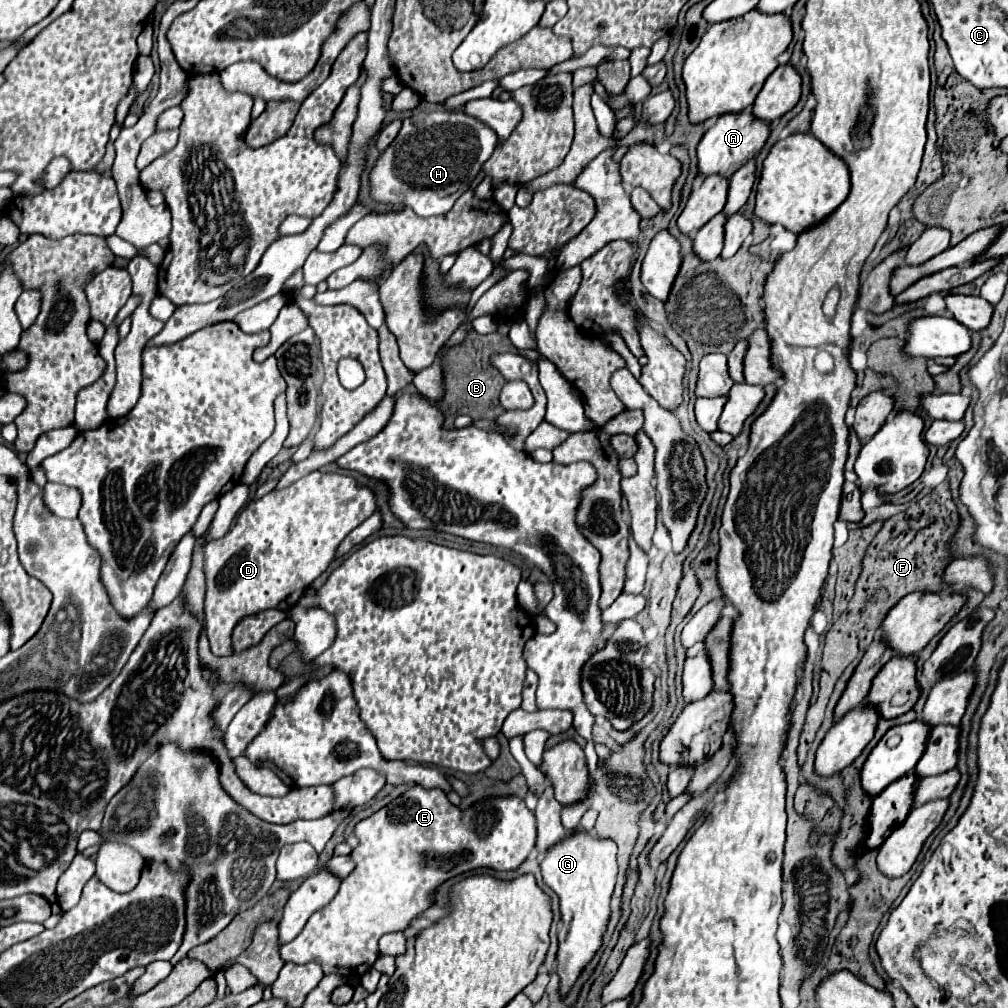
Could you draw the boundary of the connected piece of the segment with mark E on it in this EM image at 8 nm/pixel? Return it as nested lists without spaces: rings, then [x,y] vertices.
[[[420,784],[410,786],[402,796],[392,800],[388,806],[380,808],[372,816],[360,820],[354,826],[358,846],[350,852],[354,860],[354,870],[342,880],[334,900],[322,910],[314,912],[312,920],[304,930],[288,944],[280,948],[280,958],[284,962],[308,964],[318,962],[324,974],[342,974],[348,968],[372,968],[378,958],[378,938],[386,932],[404,930],[412,918],[422,914],[430,906],[432,890],[462,872],[474,868],[492,868],[492,870],[514,870],[518,868],[532,848],[536,846],[536,820],[534,812],[526,808],[524,800],[516,794],[494,796],[488,800],[476,802],[470,808],[458,808],[448,802],[446,794],[440,788],[420,788]]]

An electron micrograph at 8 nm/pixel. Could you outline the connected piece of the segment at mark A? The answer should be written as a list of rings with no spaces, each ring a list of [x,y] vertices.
[[[748,108],[738,114],[720,116],[716,124],[706,130],[698,144],[698,176],[708,178],[712,174],[718,174],[722,178],[730,178],[738,168],[742,168],[750,158],[754,158],[762,150],[768,134],[768,124],[754,120]]]

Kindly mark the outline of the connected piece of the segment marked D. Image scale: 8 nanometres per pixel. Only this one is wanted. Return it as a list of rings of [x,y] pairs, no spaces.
[[[310,472],[308,476],[296,480],[292,486],[270,492],[260,500],[250,502],[238,516],[236,524],[220,538],[204,546],[204,574],[206,574],[206,596],[204,596],[204,616],[206,632],[210,638],[210,650],[214,656],[230,656],[230,634],[236,622],[248,614],[256,614],[266,608],[290,610],[306,590],[306,586],[318,578],[332,558],[340,542],[362,524],[376,510],[376,492],[368,486],[360,486],[356,478],[344,474],[322,474]]]

